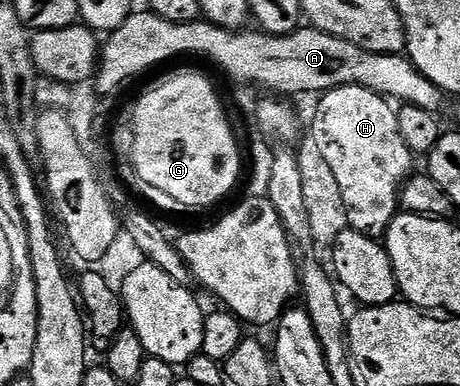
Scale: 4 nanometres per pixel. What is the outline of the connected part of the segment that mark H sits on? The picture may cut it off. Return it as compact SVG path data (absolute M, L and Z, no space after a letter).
M336 87L324 92L320 98L318 113L311 122L311 136L319 145L328 167L335 173L349 210L349 227L380 240L393 218L399 214L401 187L414 170L414 153L407 149L407 141L403 141L403 133L399 133L398 108L386 96L377 95L366 87Z

